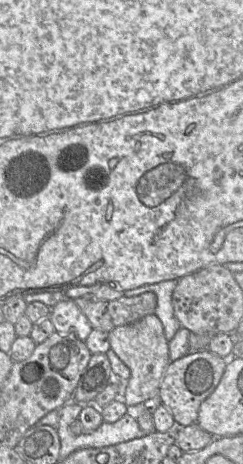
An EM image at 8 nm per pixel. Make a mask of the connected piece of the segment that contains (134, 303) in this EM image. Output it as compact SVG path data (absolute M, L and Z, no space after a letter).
M153 292L133 297L123 296L116 300L76 298L73 301L85 314L93 329L105 332L154 314L157 306L157 296Z

